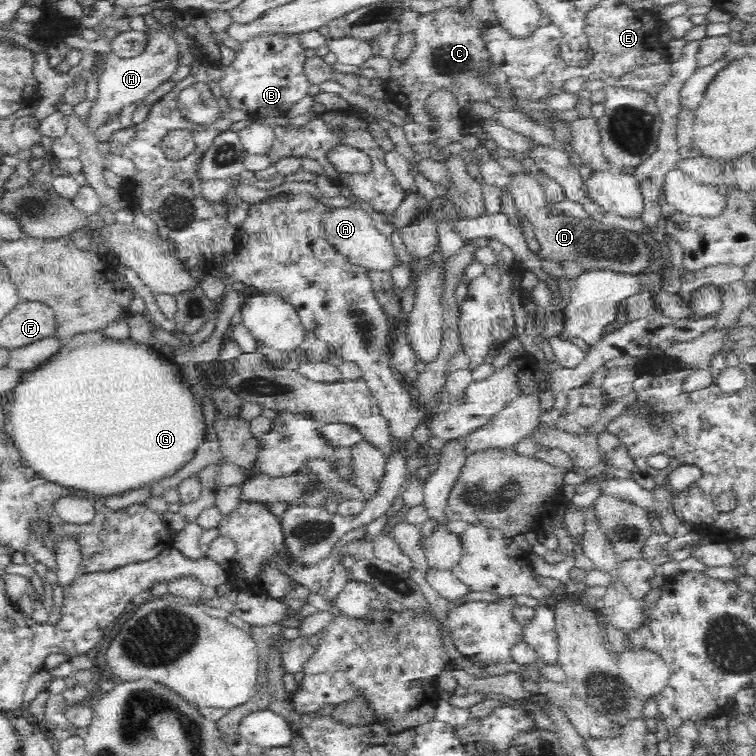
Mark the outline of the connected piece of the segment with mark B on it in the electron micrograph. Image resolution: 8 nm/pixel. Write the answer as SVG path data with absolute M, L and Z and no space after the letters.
M264 32L240 43L232 64L218 67L218 87L230 110L244 111L250 117L286 115L305 94L311 82L305 74L308 56L298 35L291 32Z

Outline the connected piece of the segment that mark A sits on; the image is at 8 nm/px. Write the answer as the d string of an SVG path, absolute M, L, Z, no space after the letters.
M360 206L327 207L326 210L320 212L318 227L320 227L320 235L324 237L324 242L332 247L332 251L346 257L353 265L370 270L391 270L398 262L389 239L374 228L370 214Z

